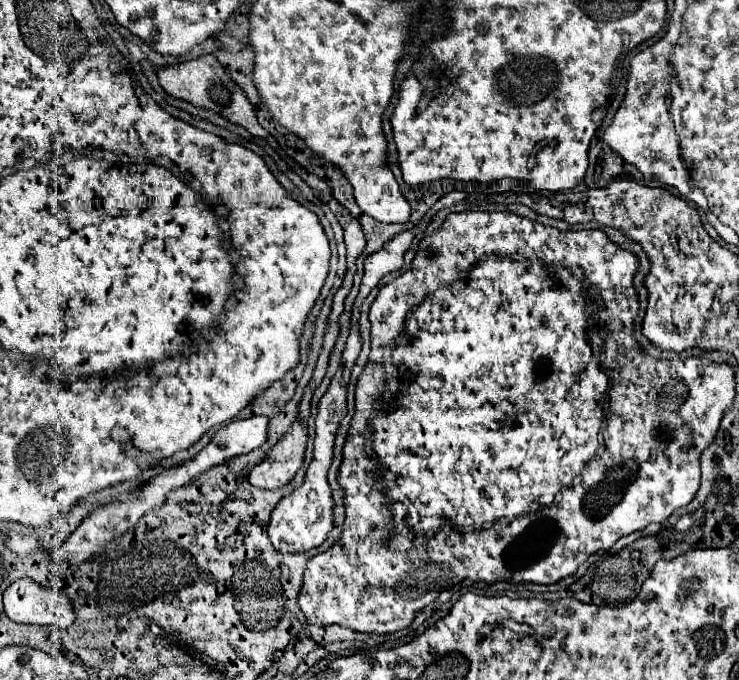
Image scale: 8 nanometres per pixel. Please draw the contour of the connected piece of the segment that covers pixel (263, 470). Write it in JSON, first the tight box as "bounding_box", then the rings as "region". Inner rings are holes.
{"bounding_box":[249,362,327,490],"region":[[[317,362],[317,366],[321,366],[321,368],[315,370],[315,376],[313,376],[311,382],[307,384],[307,390],[303,392],[303,398],[301,398],[301,402],[299,402],[299,418],[293,422],[291,432],[287,432],[287,434],[267,452],[267,456],[261,460],[261,464],[257,464],[257,466],[249,472],[249,482],[251,482],[253,486],[263,488],[263,490],[283,488],[285,484],[289,484],[289,482],[293,480],[295,472],[301,468],[301,464],[303,464],[303,454],[305,454],[305,444],[307,444],[307,426],[305,426],[305,422],[307,422],[307,418],[309,418],[309,402],[311,402],[315,384],[317,384],[317,380],[319,380],[319,378],[317,378],[317,372],[321,374],[321,372],[323,372],[323,366],[327,366],[327,364],[325,364],[325,362]]]}

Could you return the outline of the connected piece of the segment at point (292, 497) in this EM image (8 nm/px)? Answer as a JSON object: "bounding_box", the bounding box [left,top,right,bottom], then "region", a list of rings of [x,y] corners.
{"bounding_box":[267,366,351,552],"region":[[[343,366],[343,372],[333,376],[325,396],[319,402],[319,414],[317,414],[317,434],[315,434],[315,450],[313,450],[313,460],[307,468],[305,480],[299,488],[283,496],[283,500],[275,506],[271,512],[271,520],[267,526],[269,538],[273,546],[279,552],[307,552],[311,548],[317,548],[333,528],[333,500],[331,500],[331,490],[327,484],[327,470],[333,458],[333,442],[335,442],[335,432],[341,422],[341,418],[347,414],[347,384],[349,384],[349,370],[351,366]]]}

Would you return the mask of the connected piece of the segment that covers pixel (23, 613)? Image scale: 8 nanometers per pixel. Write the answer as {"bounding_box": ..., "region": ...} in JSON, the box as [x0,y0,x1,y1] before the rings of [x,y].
{"bounding_box":[5,578,75,628],"region":[[[21,578],[5,590],[5,614],[21,624],[53,624],[67,628],[75,622],[73,604],[65,590],[45,588],[31,578]]]}

